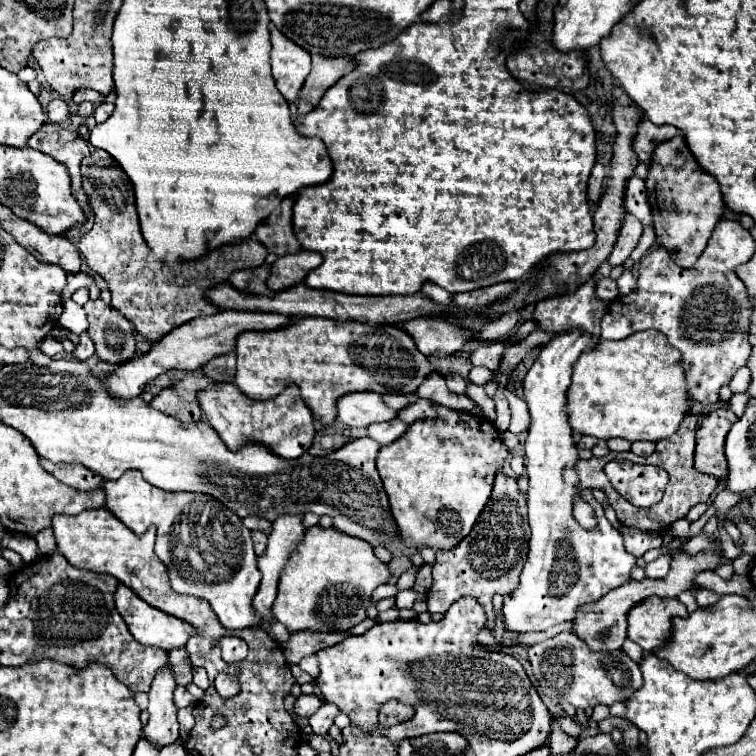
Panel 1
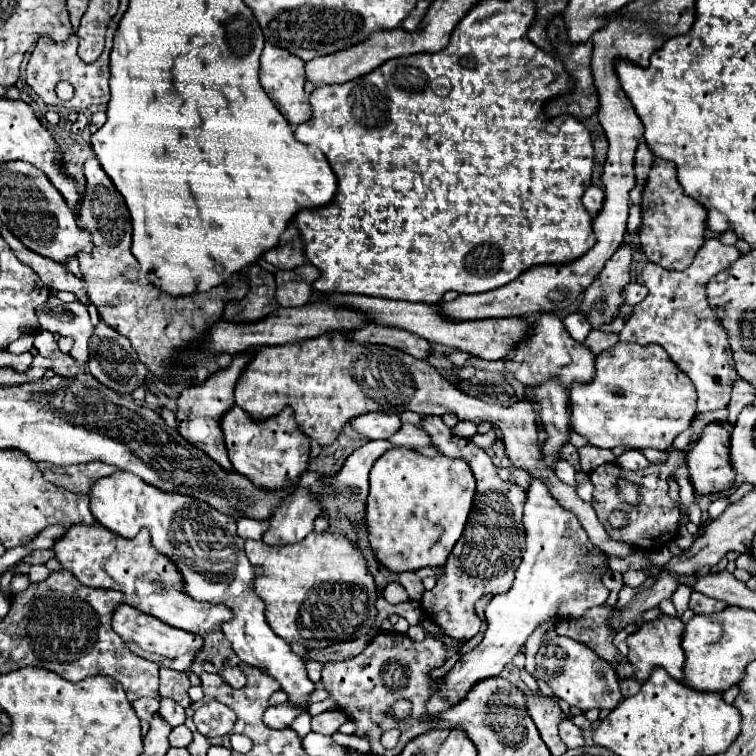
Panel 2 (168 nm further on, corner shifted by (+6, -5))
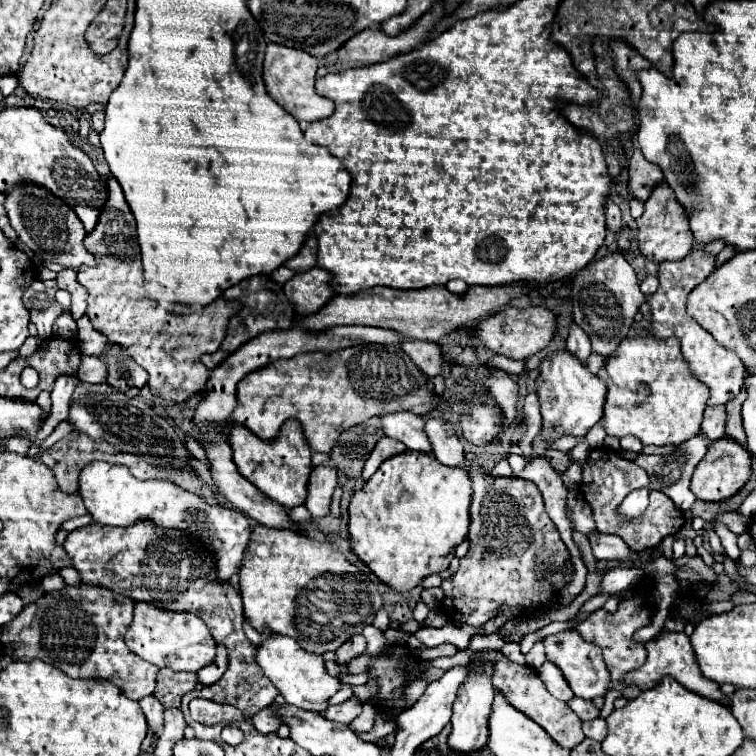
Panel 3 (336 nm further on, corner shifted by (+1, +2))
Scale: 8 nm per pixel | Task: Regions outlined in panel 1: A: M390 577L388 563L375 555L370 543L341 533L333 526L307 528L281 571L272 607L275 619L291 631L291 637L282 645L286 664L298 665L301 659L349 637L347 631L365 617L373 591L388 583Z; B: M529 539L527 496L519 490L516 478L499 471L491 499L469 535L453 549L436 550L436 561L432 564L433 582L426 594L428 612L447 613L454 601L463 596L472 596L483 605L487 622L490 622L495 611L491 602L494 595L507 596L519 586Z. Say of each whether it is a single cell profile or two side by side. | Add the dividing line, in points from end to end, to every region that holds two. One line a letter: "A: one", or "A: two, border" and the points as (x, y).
A: two, border (346, 632), (341, 630), (319, 631), (306, 629), (291, 633)
B: one

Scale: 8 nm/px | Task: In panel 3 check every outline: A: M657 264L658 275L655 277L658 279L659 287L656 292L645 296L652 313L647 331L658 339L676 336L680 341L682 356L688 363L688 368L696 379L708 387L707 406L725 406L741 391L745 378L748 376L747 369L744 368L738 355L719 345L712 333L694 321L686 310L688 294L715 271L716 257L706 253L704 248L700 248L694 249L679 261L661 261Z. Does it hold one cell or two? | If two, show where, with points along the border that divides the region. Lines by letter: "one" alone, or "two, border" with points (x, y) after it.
A: one

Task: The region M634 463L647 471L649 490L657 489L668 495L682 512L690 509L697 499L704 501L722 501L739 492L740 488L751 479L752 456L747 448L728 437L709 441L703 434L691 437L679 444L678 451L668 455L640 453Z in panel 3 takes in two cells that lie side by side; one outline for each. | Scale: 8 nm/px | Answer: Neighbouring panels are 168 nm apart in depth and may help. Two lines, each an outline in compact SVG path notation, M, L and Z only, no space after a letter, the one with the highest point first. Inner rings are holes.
M698 434L688 439L688 441L679 444L678 451L673 451L673 453L669 453L668 455L640 453L634 459L634 463L644 468L650 476L649 490L657 489L658 491L662 491L662 493L672 498L672 501L678 506L679 510L684 512L688 509L691 510L693 503L697 500L697 497L695 497L691 490L691 478L696 470L696 466L704 458L710 442L703 434Z
M728 437L716 438L700 460L691 478L691 490L697 499L704 501L722 501L739 492L740 488L751 479L752 456L747 448Z

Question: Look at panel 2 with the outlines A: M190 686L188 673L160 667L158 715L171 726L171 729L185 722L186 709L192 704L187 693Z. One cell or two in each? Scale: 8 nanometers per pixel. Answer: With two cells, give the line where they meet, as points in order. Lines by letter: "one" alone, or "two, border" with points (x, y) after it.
A: two, border (160, 699), (163, 697), (174, 699), (185, 709)

